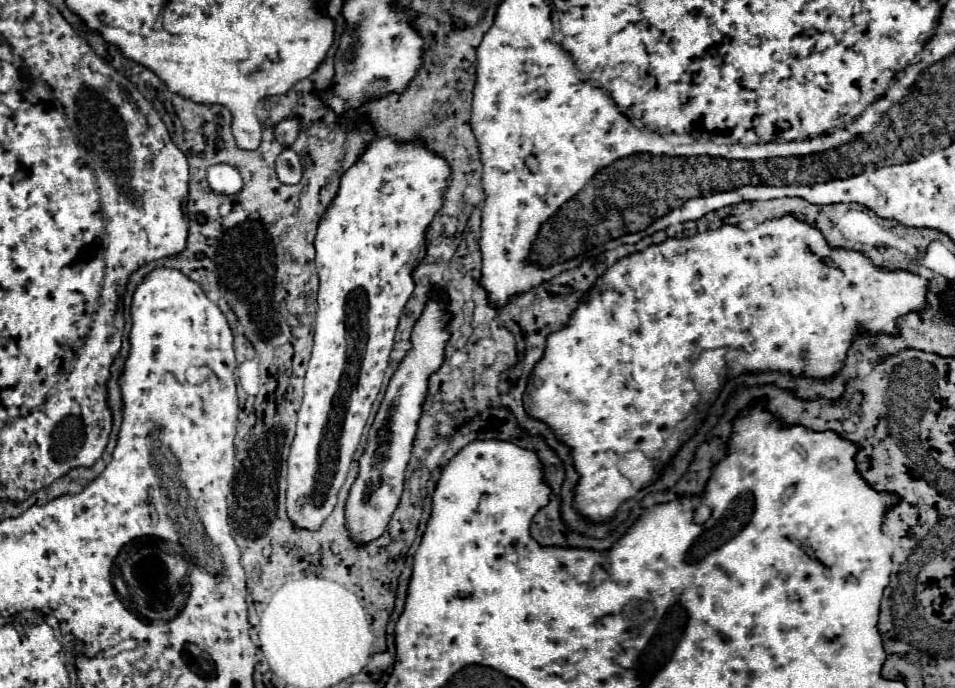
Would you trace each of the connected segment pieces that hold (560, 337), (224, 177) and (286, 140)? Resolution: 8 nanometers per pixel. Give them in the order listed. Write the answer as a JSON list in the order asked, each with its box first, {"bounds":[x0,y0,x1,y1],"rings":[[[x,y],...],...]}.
[{"bounds":[531,216,927,522],"rings":[[[783,216],[779,220],[767,220],[757,224],[753,230],[741,230],[737,226],[723,226],[719,230],[709,230],[703,234],[697,234],[693,238],[685,238],[685,240],[665,240],[657,246],[649,246],[643,252],[635,252],[631,256],[625,256],[621,260],[617,260],[605,274],[603,278],[597,280],[595,288],[583,296],[583,302],[579,304],[579,308],[573,312],[569,324],[551,334],[547,338],[547,350],[545,356],[541,358],[541,362],[535,366],[533,376],[537,380],[541,380],[541,384],[537,386],[537,390],[533,392],[531,400],[535,404],[535,418],[547,422],[555,434],[559,436],[561,442],[565,442],[571,448],[573,454],[573,462],[577,472],[581,474],[581,480],[575,488],[575,506],[577,510],[591,518],[593,522],[601,522],[601,520],[609,520],[613,518],[615,510],[631,496],[635,496],[635,488],[631,486],[631,482],[621,476],[621,472],[617,470],[617,462],[619,458],[629,452],[629,450],[643,450],[649,458],[659,458],[659,452],[663,448],[663,442],[667,440],[669,432],[675,428],[675,424],[679,420],[683,420],[697,404],[699,404],[699,392],[695,390],[693,382],[689,380],[687,372],[693,366],[693,362],[701,356],[703,350],[709,348],[727,348],[728,353],[726,360],[730,365],[731,374],[738,376],[747,372],[767,372],[767,370],[789,370],[791,374],[805,374],[805,376],[831,376],[833,372],[837,372],[843,366],[845,360],[845,352],[853,340],[853,334],[857,330],[869,330],[869,332],[895,332],[895,324],[897,318],[901,314],[907,314],[911,310],[921,312],[925,308],[925,292],[927,292],[927,282],[911,272],[905,270],[883,270],[871,264],[871,260],[867,260],[861,252],[853,252],[853,250],[841,250],[841,248],[831,248],[823,234],[801,222],[795,220],[793,216]]]},{"bounds":[211,164,243,194],"rings":[[[217,164],[217,166],[219,166],[219,172],[215,172],[217,176],[213,178],[211,188],[219,194],[237,194],[243,186],[239,170],[231,164]]]},{"bounds":[275,118,301,146],"rings":[[[285,118],[283,122],[279,122],[279,126],[275,128],[275,136],[283,146],[291,146],[301,130],[301,122],[299,118]]]}]

